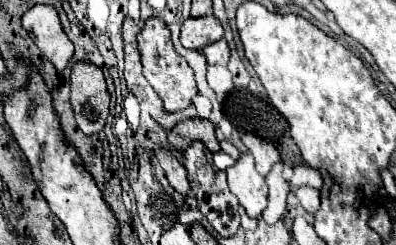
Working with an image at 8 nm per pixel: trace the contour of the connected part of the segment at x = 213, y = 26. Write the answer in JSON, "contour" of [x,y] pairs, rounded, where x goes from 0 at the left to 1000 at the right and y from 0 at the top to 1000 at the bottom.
{"contour":[[[543,65],[472,73],[457,106],[457,180],[477,204],[513,204],[553,155],[563,155],[563,106]]]}

